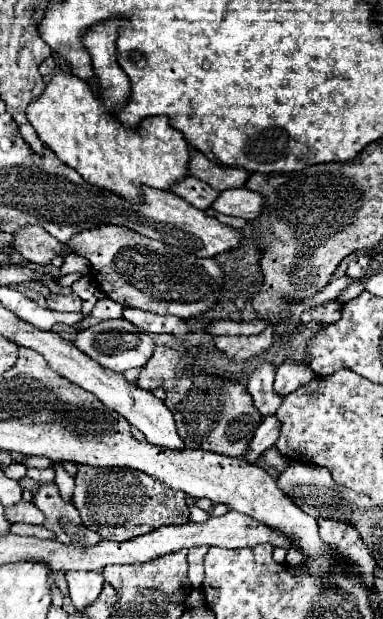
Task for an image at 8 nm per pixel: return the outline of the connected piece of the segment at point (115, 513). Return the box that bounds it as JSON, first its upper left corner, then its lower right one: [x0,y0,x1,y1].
[73,464,189,540]

